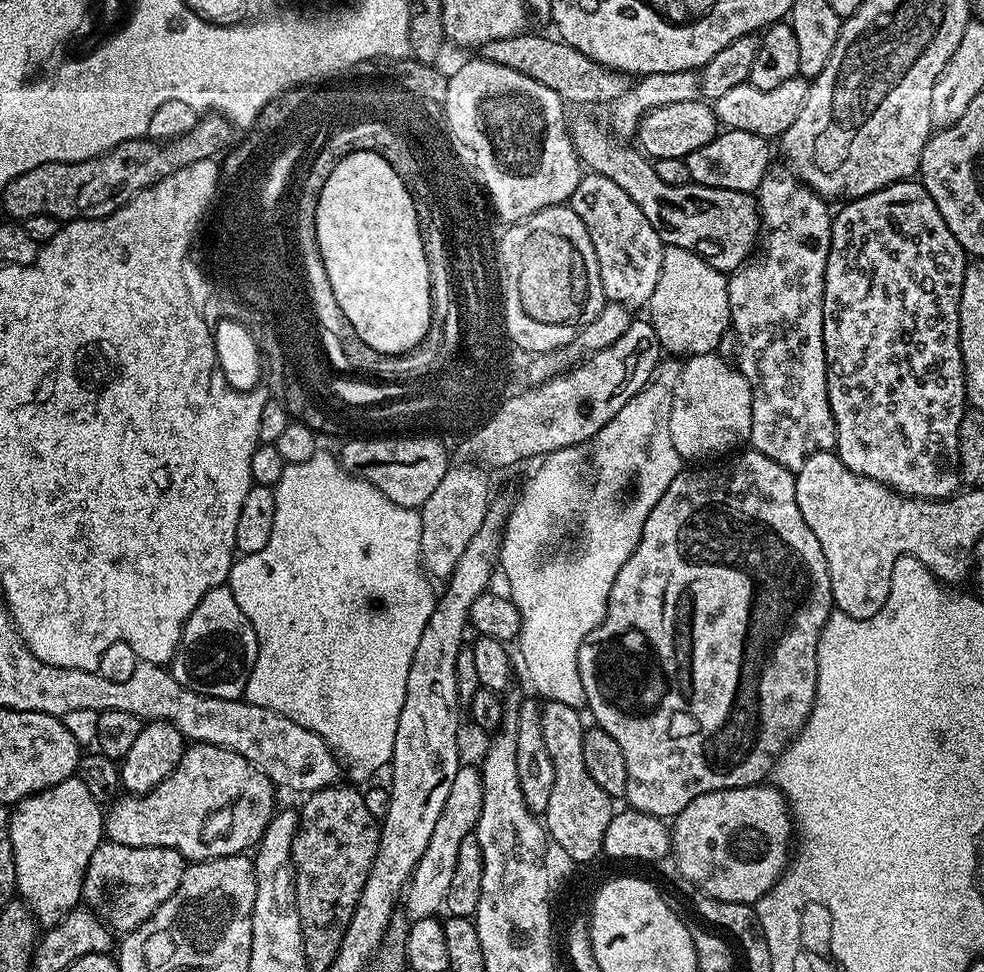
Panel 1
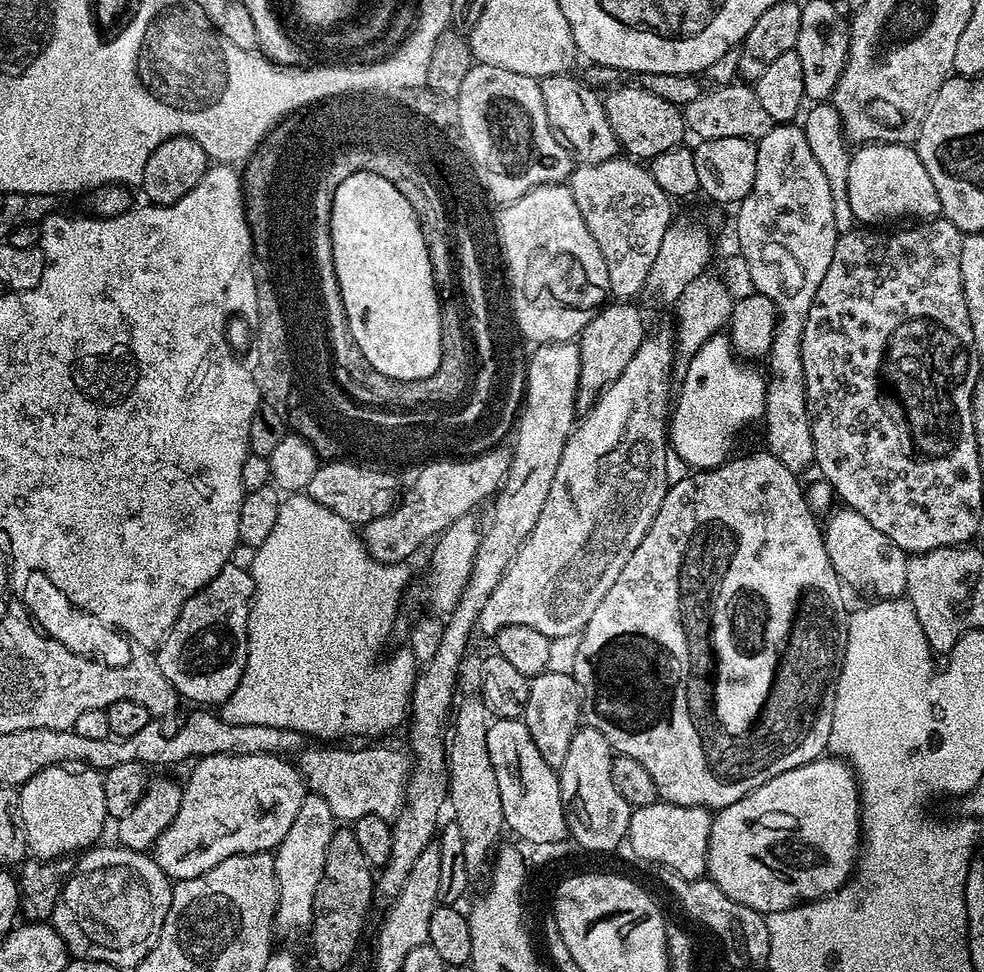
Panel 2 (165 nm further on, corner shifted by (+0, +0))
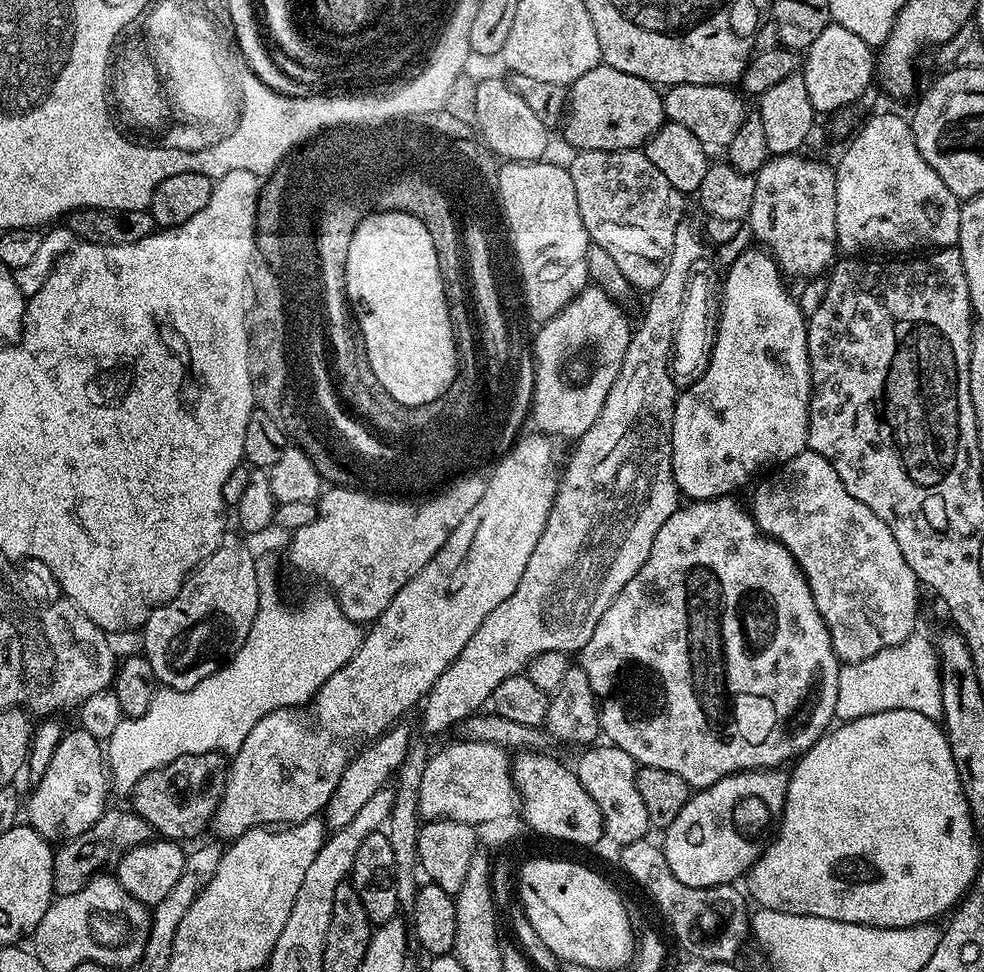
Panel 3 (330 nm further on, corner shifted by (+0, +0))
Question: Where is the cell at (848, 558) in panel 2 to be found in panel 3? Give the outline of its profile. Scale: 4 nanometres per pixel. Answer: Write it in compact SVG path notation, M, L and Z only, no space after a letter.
M811 450L802 451L794 458L790 458L790 462L779 465L769 476L772 476L769 480L761 479L759 481L761 484L752 492L752 504L750 503L752 517L764 535L776 540L782 546L786 546L786 550L790 550L790 554L796 559L796 564L808 580L812 597L818 606L818 612L822 614L822 618L830 630L836 657L844 664L857 664L859 660L876 656L882 650L897 648L903 640L907 640L909 636L913 635L917 631L916 615L920 612L922 585L917 580L914 570L910 570L906 558L902 558L902 550L898 550L898 542L894 542L894 534L890 534L890 526L886 526L886 522L882 522L882 518L878 518L878 514L874 514L874 510L870 510L870 506L858 502L858 498L854 498L854 494L850 494L850 490L846 490L846 486L842 486L842 478L838 478L838 470L834 470L834 466L830 462L826 462L826 458L822 458L822 454Z

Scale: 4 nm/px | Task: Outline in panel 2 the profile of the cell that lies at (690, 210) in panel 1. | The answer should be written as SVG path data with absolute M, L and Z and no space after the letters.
M568 72L539 77L539 82L542 106L546 108L546 122L550 122L554 138L572 155L577 165L601 164L617 159L621 146L616 140L614 130L610 130L603 101L599 95L596 97L595 87L584 82L579 84Z

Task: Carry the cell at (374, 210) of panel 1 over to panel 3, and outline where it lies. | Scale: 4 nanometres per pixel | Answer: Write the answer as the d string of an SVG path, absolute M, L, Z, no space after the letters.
M373 212L360 221L360 225L353 230L350 238L350 246L346 254L345 266L345 288L344 293L348 298L351 308L360 312L360 324L362 325L362 336L368 336L368 352L370 354L370 370L374 370L378 382L386 390L393 404L403 404L408 408L422 407L424 404L432 404L435 400L447 394L448 388L455 385L456 373L458 371L458 357L456 354L456 339L452 333L452 319L448 312L448 303L444 293L442 274L438 266L438 254L434 250L434 238L430 238L430 231L414 218L410 212Z

